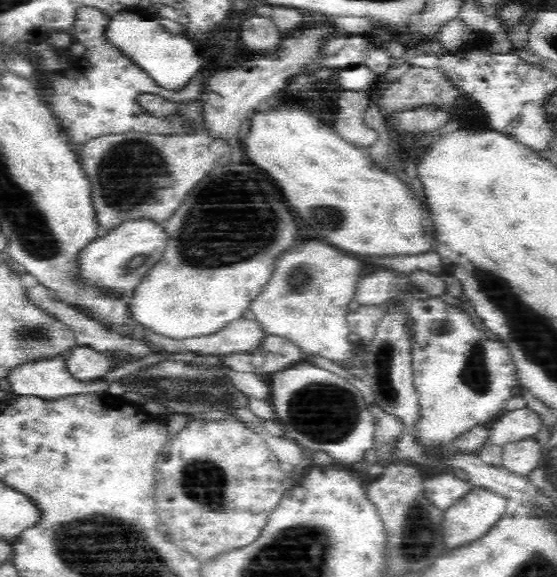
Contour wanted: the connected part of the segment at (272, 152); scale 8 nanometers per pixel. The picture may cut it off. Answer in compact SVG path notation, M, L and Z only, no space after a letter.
M284 104L278 108L265 108L262 106L259 109L251 118L250 131L243 141L245 142L245 154L249 156L249 160L253 164L261 166L277 182L281 182L287 202L295 208L295 212L299 214L299 218L303 218L303 222L313 230L313 234L315 234L317 240L323 240L325 244L334 247L341 253L349 252L349 254L361 254L361 256L423 256L423 254L434 252L435 246L438 243L438 228L434 222L433 212L427 202L425 203L419 200L419 196L415 194L409 182L398 178L387 167L381 168L379 164L373 161L366 148L357 147L353 142L345 140L334 131L332 126L329 126L331 123L326 124L324 121L313 118L313 115L307 114L305 110L299 110L299 106L297 108L291 108L291 106L285 106Z

